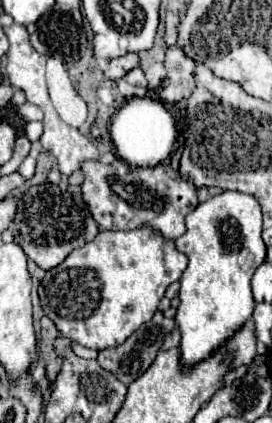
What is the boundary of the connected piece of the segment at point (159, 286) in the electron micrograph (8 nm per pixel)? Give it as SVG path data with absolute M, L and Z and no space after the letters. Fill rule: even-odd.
M150 226L126 232L102 230L92 242L72 250L72 254L60 266L46 272L44 280L40 282L38 296L40 304L46 304L46 316L56 324L62 336L68 336L80 346L104 350L122 344L132 332L136 332L144 322L148 322L154 316L166 288L172 282L180 280L180 274L184 272L186 264L188 258L176 250L174 240L162 238Z

